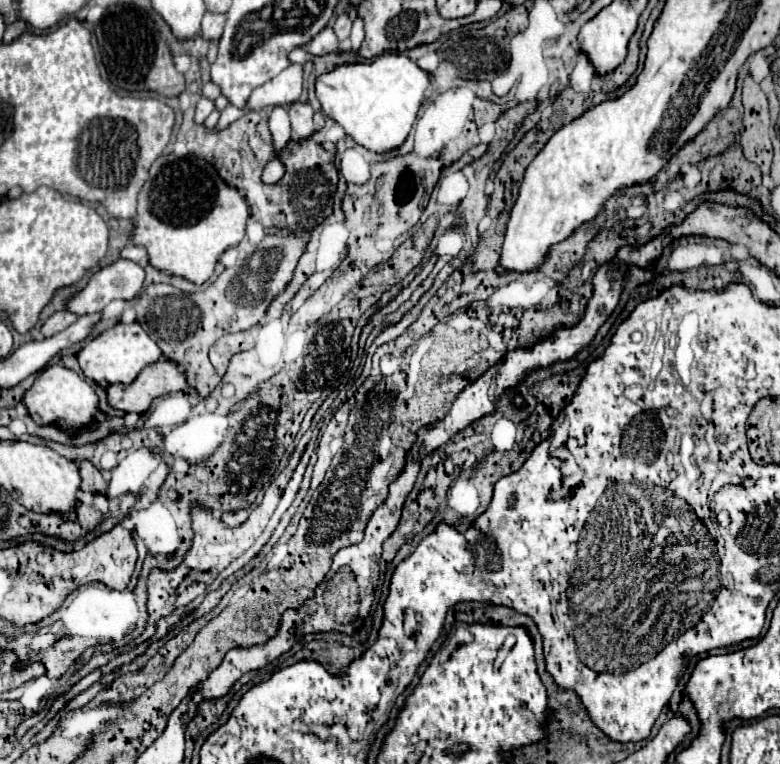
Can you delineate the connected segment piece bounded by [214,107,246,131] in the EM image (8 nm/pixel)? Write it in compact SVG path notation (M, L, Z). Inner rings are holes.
M226 107L226 109L220 113L220 119L218 119L214 131L226 129L230 123L234 123L234 121L236 121L240 115L244 115L244 113L246 113L246 111L236 111L236 107Z

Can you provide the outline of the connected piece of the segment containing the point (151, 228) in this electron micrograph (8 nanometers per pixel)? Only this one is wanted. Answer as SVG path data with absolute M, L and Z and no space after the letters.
M170 153L170 155L158 157L158 159L154 161L154 165L152 165L152 169L150 169L150 179L148 179L148 183L144 185L144 189L142 189L140 195L138 195L138 217L136 217L134 231L132 231L132 243L134 243L134 245L142 245L142 247L148 249L150 263L152 263L156 269L168 271L168 273L178 275L178 277L184 277L184 279L188 279L188 281L192 281L192 283L196 283L196 285L202 285L202 283L214 273L214 267L216 267L216 263L220 261L220 255L222 255L228 247L234 247L234 245L238 245L238 243L244 239L248 217L250 217L250 209L248 209L246 199L240 197L240 193L238 193L236 189L228 187L228 185L222 181L222 179L216 175L214 167L212 167L208 161L204 161L202 157L194 157L194 155L190 155L190 157L176 157L174 153Z

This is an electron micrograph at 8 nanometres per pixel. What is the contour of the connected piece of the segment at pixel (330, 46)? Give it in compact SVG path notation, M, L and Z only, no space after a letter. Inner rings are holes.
M326 27L320 35L316 35L316 39L312 39L312 43L308 43L308 47L304 47L306 51L310 53L316 53L316 55L326 55L326 53L332 53L332 51L338 51L340 43L332 31L332 27Z

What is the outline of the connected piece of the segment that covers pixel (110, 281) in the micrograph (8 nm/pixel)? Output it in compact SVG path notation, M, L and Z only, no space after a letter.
M118 259L94 273L88 285L68 301L68 309L76 315L88 315L102 311L114 299L134 299L140 293L144 279L146 273L138 263Z

